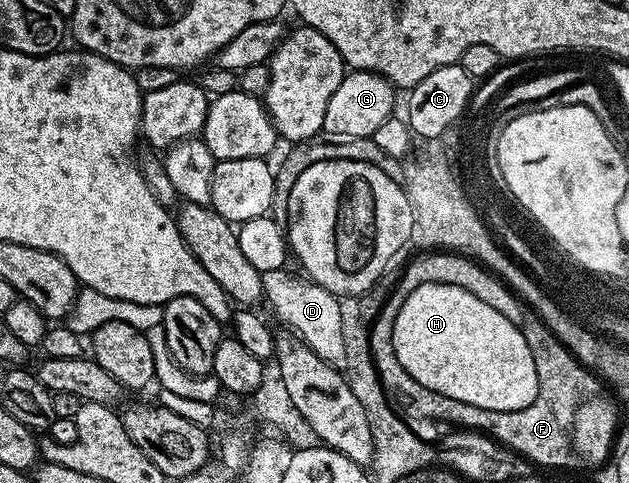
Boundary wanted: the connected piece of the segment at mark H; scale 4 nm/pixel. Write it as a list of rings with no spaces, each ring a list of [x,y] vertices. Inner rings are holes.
[[[420,285],[420,289],[404,301],[400,313],[396,313],[392,345],[396,349],[396,357],[400,357],[400,365],[404,365],[420,385],[436,393],[444,393],[444,397],[452,397],[458,403],[476,407],[479,412],[524,409],[532,405],[538,392],[532,350],[528,349],[528,341],[524,341],[521,328],[508,321],[504,313],[496,313],[492,305],[484,305],[480,297],[472,297],[472,293],[456,285]]]

